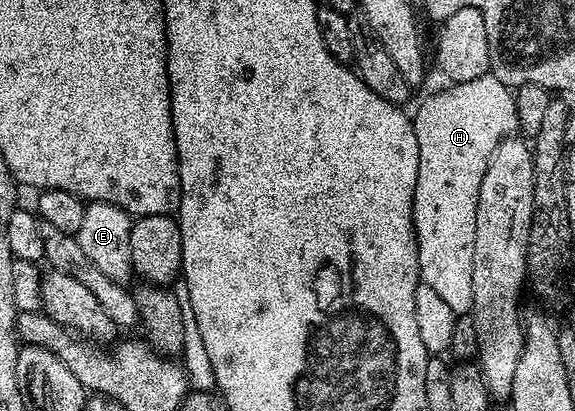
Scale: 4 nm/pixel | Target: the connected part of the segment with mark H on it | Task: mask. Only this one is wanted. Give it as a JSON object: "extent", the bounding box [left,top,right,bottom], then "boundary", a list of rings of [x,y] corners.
{"extent":[411,74,518,313],"boundary":[[[492,74],[474,78],[471,82],[459,82],[445,86],[442,92],[433,92],[417,108],[417,113],[412,113],[411,119],[415,138],[419,142],[419,172],[415,178],[415,198],[413,199],[413,229],[417,235],[417,257],[419,258],[419,280],[420,283],[431,286],[451,306],[451,310],[457,313],[472,313],[474,291],[471,290],[471,262],[475,258],[475,206],[479,206],[479,186],[483,186],[483,174],[487,174],[487,166],[491,154],[499,146],[503,139],[512,137],[518,131],[517,115],[515,114],[514,89],[509,85],[499,82]]]}

